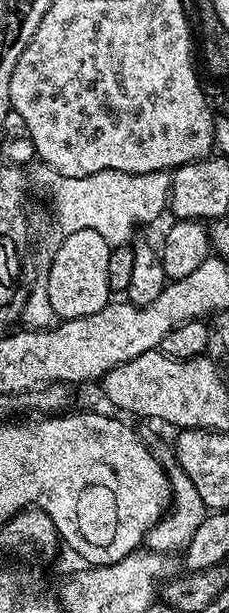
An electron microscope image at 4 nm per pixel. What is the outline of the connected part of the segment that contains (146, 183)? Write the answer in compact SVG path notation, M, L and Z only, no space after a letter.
M38 164L37 170L31 173L31 181L39 188L45 189L49 196L49 205L53 208L53 229L58 238L71 235L75 231L99 231L103 239L107 239L109 246L128 245L133 241L133 232L137 224L145 225L153 221L162 212L166 212L169 204L169 188L173 182L172 176L166 171L154 173L124 173L123 171L99 171L95 175L86 177L64 177L56 173L50 165Z

